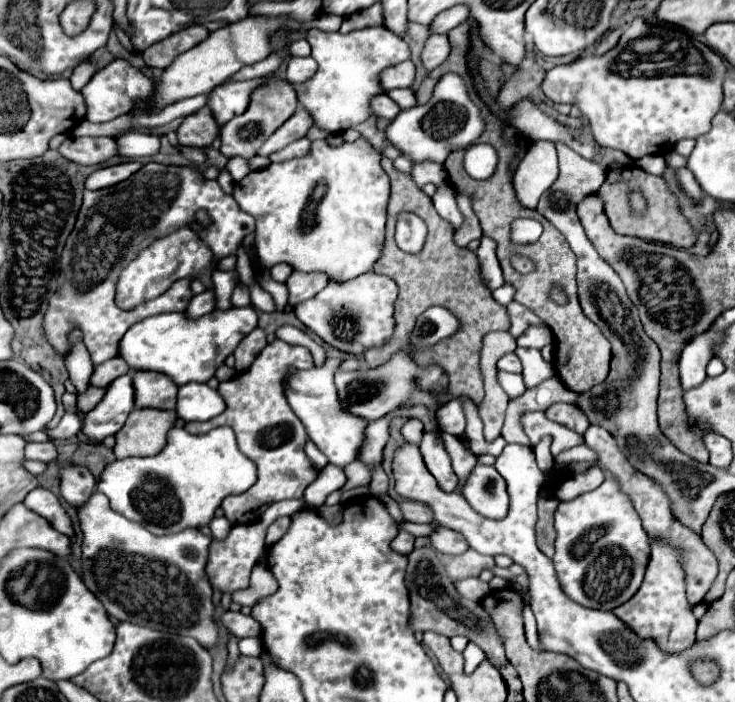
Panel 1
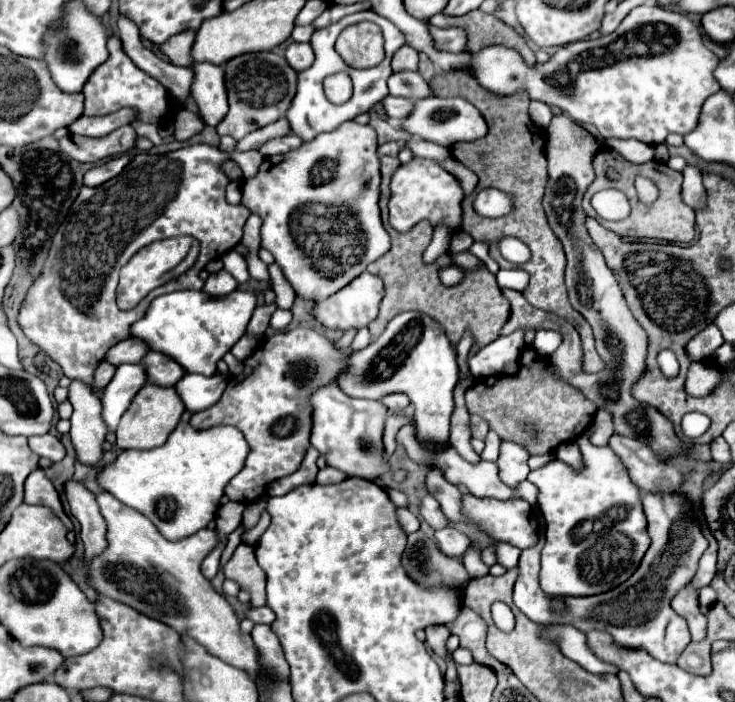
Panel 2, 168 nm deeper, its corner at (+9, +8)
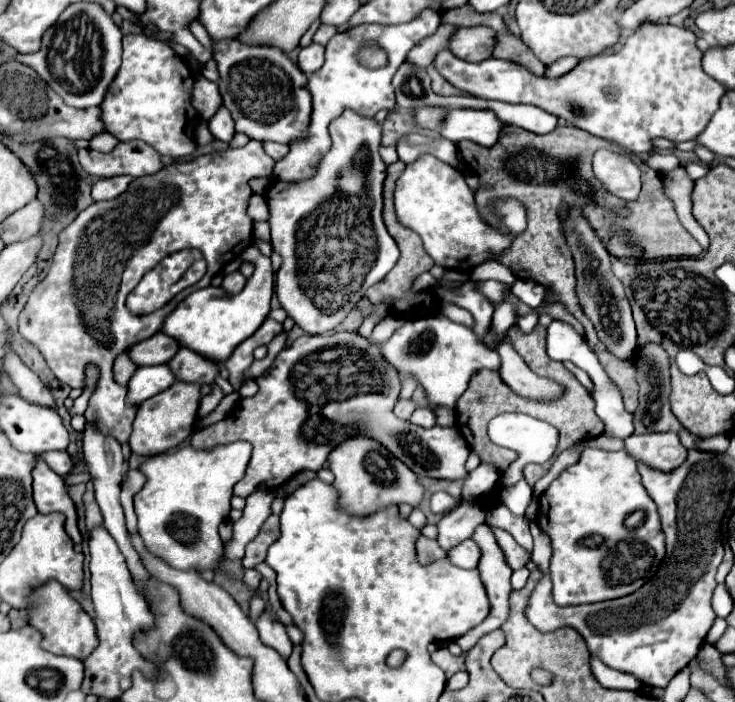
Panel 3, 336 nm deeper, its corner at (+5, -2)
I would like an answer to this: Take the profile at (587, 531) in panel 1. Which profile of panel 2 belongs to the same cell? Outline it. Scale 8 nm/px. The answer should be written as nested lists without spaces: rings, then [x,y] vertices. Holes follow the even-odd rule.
[[[580,435],[576,443],[582,453],[580,471],[558,459],[528,474],[528,481],[532,481],[538,487],[538,507],[546,523],[546,545],[542,549],[540,585],[542,591],[552,597],[566,595],[584,597],[618,587],[638,569],[650,545],[646,517],[640,501],[640,489],[636,489],[636,483],[632,483],[628,471],[624,469],[624,465],[620,465],[616,453],[612,453],[608,445],[606,447],[592,445],[586,435]]]

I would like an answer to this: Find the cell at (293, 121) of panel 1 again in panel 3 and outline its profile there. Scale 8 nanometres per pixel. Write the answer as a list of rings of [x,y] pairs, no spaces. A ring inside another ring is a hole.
[[[248,141],[244,147],[216,151],[208,155],[194,157],[190,161],[178,161],[162,167],[156,175],[144,175],[134,179],[128,189],[112,201],[96,201],[86,207],[62,233],[60,243],[54,253],[48,275],[36,285],[26,307],[18,319],[20,335],[32,343],[46,359],[52,373],[68,383],[70,387],[86,387],[86,367],[96,365],[100,369],[100,379],[96,389],[88,401],[88,409],[84,413],[86,421],[98,425],[104,433],[114,435],[120,443],[126,443],[132,433],[132,421],[136,415],[136,407],[126,403],[126,387],[120,387],[112,377],[114,359],[130,349],[132,345],[152,337],[160,331],[164,315],[176,307],[188,293],[204,289],[210,285],[212,277],[232,259],[240,257],[244,249],[252,245],[252,219],[246,215],[246,205],[252,195],[248,181],[252,177],[268,177],[272,175],[274,161],[266,155],[264,145],[260,141]],[[180,249],[200,249],[208,263],[208,271],[196,285],[178,293],[170,303],[162,309],[136,317],[126,309],[126,295],[138,285],[142,275],[150,271],[160,259]]]

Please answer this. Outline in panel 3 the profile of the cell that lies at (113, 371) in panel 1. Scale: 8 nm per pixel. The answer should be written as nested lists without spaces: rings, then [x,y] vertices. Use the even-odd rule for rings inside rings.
[[[156,333],[146,341],[140,341],[128,349],[128,357],[132,359],[134,365],[144,367],[144,365],[162,365],[176,355],[178,347],[174,339],[168,339],[168,335]]]

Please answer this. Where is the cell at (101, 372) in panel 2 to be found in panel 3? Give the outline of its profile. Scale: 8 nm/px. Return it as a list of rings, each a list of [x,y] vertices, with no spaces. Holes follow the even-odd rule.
[[[122,353],[116,361],[114,361],[114,381],[118,385],[124,385],[128,383],[128,379],[132,377],[132,373],[136,371],[136,365],[132,365],[132,361],[128,359],[126,353]]]

